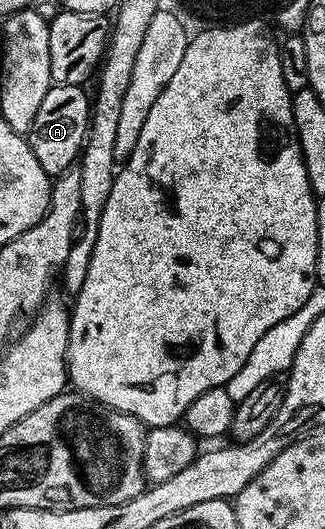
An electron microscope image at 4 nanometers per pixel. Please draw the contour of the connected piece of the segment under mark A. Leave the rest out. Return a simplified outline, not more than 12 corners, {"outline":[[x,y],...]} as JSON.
{"outline":[[52,84],[25,136],[48,177],[78,162],[91,124],[82,85]]}

